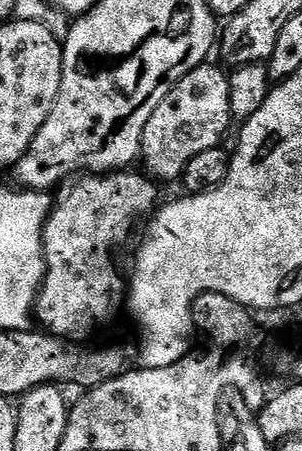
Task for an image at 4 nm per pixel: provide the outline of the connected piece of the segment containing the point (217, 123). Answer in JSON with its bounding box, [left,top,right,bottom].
[141,65,233,183]

